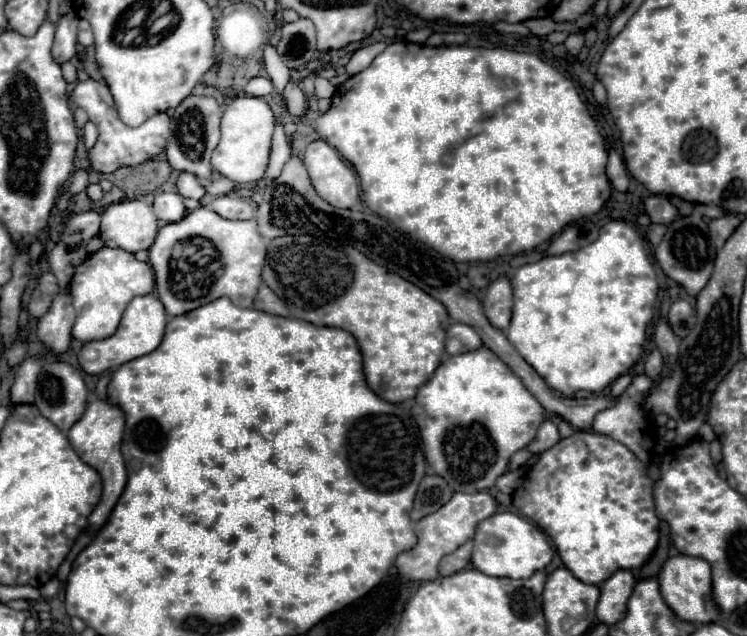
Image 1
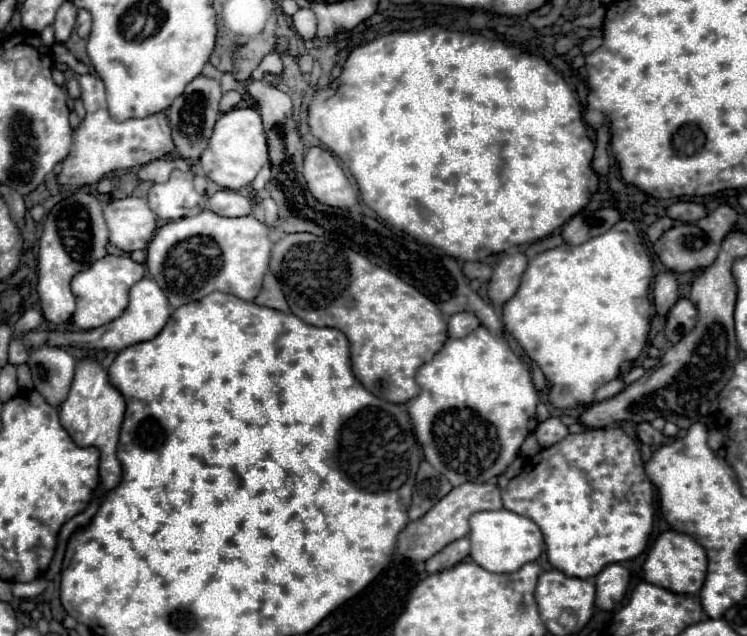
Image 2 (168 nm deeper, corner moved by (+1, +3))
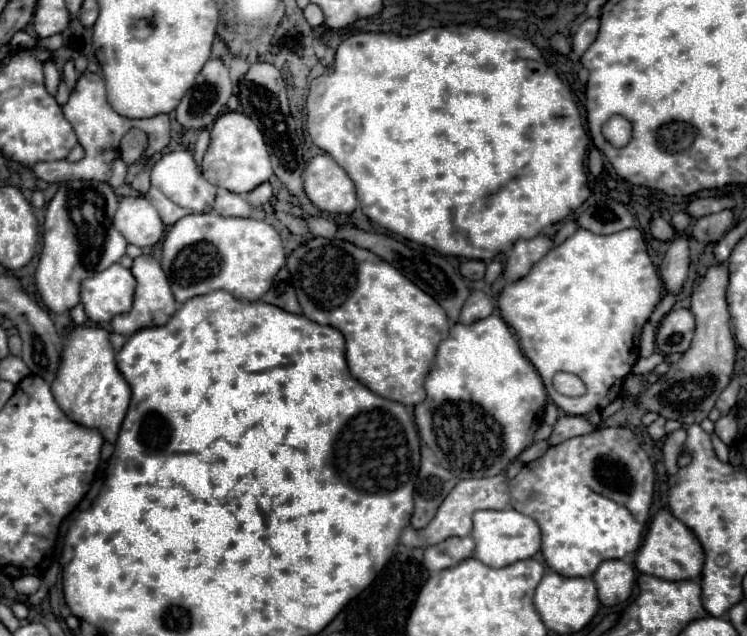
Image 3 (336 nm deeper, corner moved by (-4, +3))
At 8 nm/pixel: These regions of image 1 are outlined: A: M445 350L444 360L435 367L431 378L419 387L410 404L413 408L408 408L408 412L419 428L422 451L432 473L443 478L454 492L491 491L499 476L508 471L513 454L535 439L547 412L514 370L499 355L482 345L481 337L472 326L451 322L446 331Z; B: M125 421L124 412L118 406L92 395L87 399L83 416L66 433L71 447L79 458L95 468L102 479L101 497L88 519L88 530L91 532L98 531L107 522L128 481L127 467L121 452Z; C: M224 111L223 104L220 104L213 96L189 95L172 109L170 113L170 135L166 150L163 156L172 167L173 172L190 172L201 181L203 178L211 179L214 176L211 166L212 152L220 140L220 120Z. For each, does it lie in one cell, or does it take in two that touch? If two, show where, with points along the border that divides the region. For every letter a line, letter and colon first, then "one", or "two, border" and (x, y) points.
A: two, border (481, 344), (471, 351), (448, 354), (446, 356)
B: one
C: one

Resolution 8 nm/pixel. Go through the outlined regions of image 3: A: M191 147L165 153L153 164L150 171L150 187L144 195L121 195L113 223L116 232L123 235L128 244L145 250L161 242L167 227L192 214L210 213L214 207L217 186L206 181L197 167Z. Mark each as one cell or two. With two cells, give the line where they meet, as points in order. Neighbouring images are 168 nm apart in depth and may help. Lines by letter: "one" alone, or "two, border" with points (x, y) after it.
A: two, border (143, 195), (156, 210), (161, 221), (167, 226)

